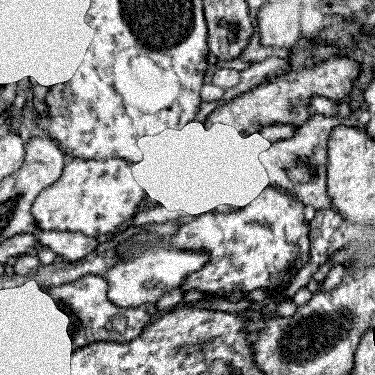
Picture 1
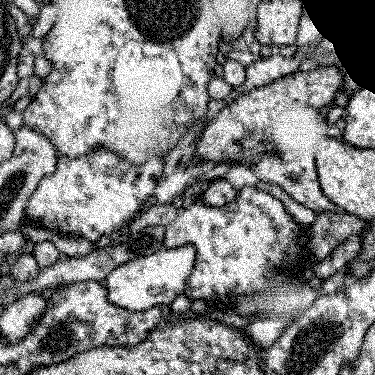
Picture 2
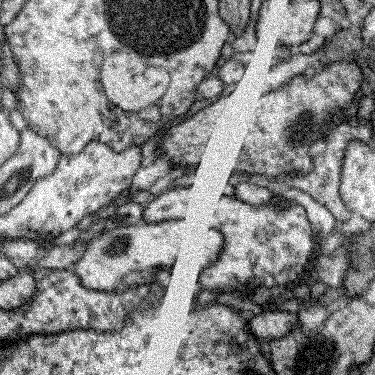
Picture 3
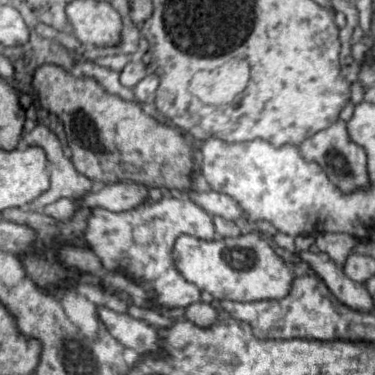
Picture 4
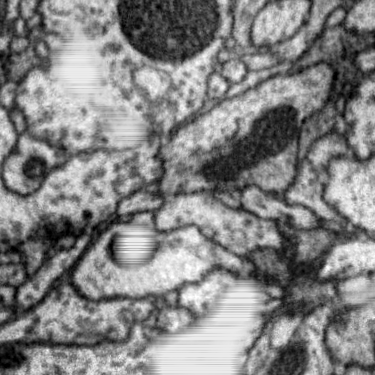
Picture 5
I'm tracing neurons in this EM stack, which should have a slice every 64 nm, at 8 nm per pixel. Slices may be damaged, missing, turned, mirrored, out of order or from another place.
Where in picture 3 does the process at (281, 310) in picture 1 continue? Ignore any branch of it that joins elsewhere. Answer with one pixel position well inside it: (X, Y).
(270, 325)

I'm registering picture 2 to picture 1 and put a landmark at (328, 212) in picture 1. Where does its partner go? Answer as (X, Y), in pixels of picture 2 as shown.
(332, 209)

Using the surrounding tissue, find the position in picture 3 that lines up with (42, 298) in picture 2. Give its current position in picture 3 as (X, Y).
(27, 286)

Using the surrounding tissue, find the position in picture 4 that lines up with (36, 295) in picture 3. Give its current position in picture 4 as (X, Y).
(330, 300)

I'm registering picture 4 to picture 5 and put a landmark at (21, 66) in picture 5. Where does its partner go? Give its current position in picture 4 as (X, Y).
(355, 64)

